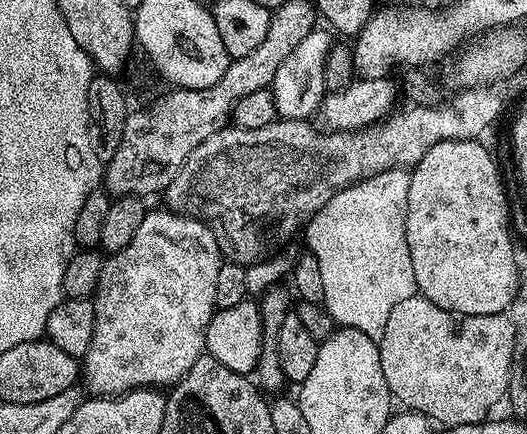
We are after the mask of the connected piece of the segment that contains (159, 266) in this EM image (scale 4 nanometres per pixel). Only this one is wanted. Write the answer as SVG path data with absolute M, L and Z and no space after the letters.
M151 208L144 215L144 223L140 223L140 228L136 230L136 236L124 251L111 253L102 262L102 270L99 275L98 288L92 296L94 303L94 330L92 331L92 343L88 347L84 360L80 365L80 373L86 377L84 389L87 394L97 395L99 398L113 397L124 394L131 389L148 389L151 387L173 387L186 376L187 371L204 355L206 347L206 332L208 323L214 318L216 312L214 300L216 299L216 275L224 263L224 254L218 243L218 234L206 224L205 221L187 215L181 211L171 211L169 208Z

